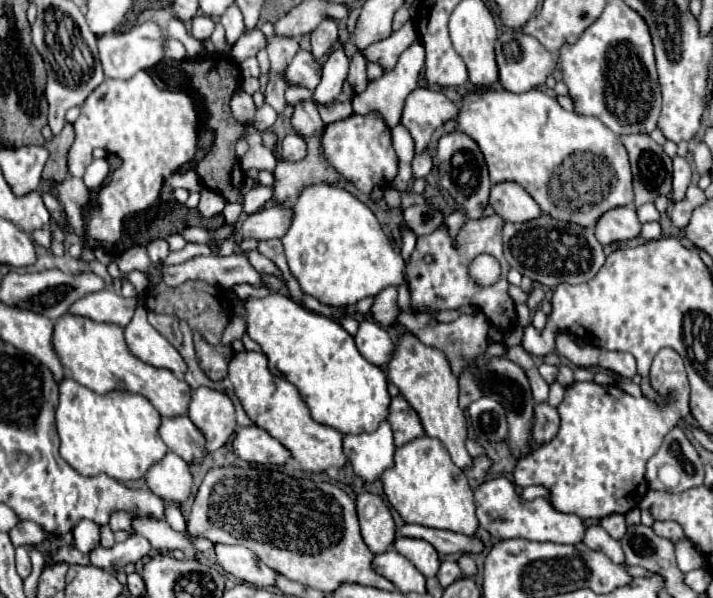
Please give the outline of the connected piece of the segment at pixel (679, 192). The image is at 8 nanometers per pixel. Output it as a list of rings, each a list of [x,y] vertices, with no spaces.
[[[674,156],[674,172],[672,172],[672,178],[674,178],[674,188],[672,188],[672,198],[674,200],[682,200],[684,198],[684,192],[692,180],[692,172],[690,172],[690,164],[686,158],[682,156]]]

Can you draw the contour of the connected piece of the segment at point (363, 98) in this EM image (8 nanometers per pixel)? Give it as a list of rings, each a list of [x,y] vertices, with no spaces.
[[[420,40],[412,42],[412,46],[408,46],[408,50],[404,50],[404,54],[400,54],[394,70],[386,72],[382,78],[378,80],[372,80],[366,88],[366,92],[358,94],[354,100],[352,100],[352,106],[354,106],[354,112],[356,114],[370,114],[370,112],[378,112],[386,126],[388,128],[394,128],[398,122],[400,122],[400,116],[402,116],[402,106],[404,106],[404,100],[406,96],[418,86],[418,76],[424,68],[424,58],[426,58],[426,50],[422,46]]]

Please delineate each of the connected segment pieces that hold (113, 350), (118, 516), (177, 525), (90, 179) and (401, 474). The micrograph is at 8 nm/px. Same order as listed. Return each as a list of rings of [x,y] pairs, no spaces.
[[[64,316],[54,326],[52,344],[54,344],[56,354],[62,360],[64,368],[82,386],[86,386],[98,394],[108,394],[114,390],[140,394],[140,396],[148,398],[164,418],[188,414],[192,388],[184,380],[176,378],[170,370],[154,368],[154,366],[142,362],[140,358],[136,358],[128,350],[128,344],[124,342],[124,334],[122,334],[120,326],[98,324],[98,322],[94,322],[90,318],[82,318],[82,316]]]
[[[116,512],[116,514],[112,514],[112,518],[110,518],[110,528],[116,532],[116,530],[128,530],[128,532],[132,532],[130,530],[130,520],[134,518],[134,514],[126,514],[126,512]]]
[[[165,504],[165,514],[165,520],[173,530],[182,532],[186,529],[186,521],[177,505]]]
[[[98,158],[86,168],[86,174],[82,180],[88,186],[88,190],[98,190],[106,176],[108,176],[108,162],[104,158]]]
[[[420,436],[396,448],[394,466],[382,474],[382,482],[388,502],[394,510],[398,510],[404,522],[452,530],[464,536],[474,536],[478,532],[472,488],[468,486],[466,474],[450,460],[440,440]]]

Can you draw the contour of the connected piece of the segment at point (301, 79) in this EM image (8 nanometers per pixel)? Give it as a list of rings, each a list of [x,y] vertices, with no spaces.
[[[300,50],[292,64],[286,70],[286,78],[298,86],[304,86],[308,90],[316,90],[316,86],[320,84],[320,72],[322,66],[318,64],[318,60],[312,56],[312,52],[308,50]]]

